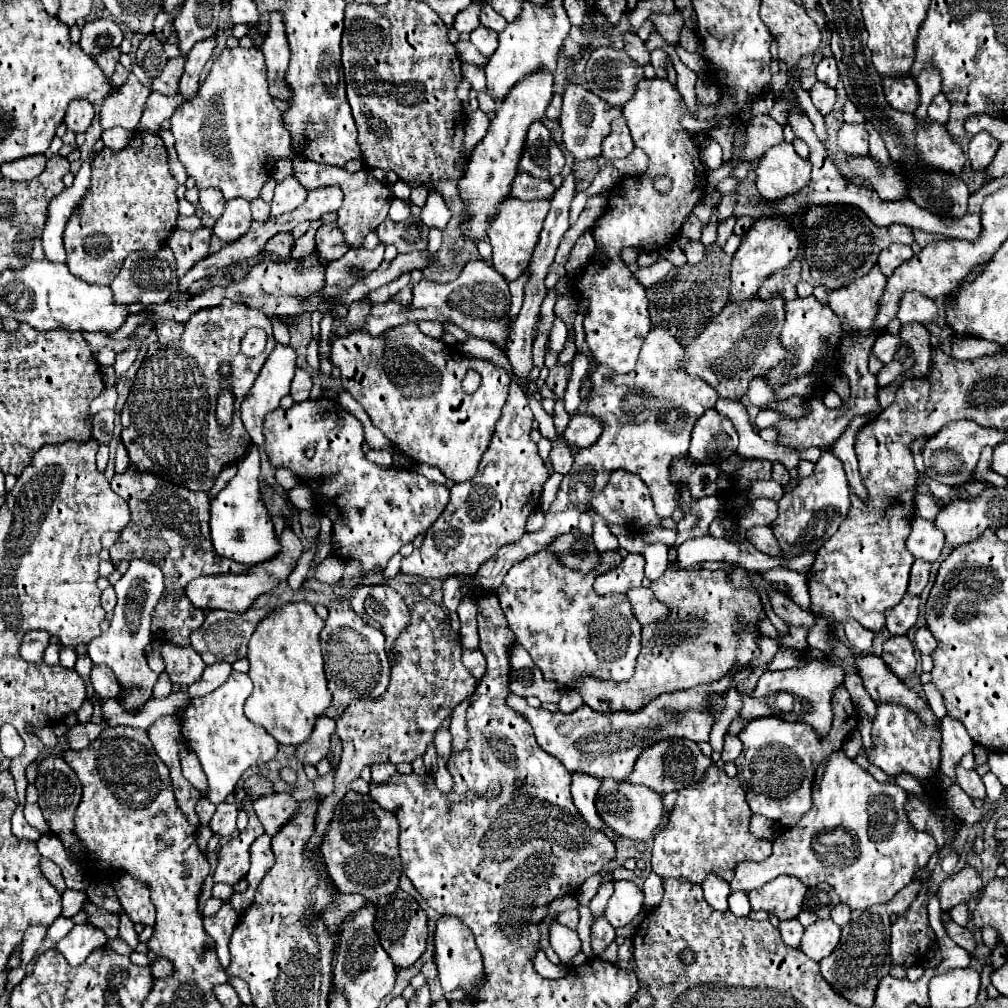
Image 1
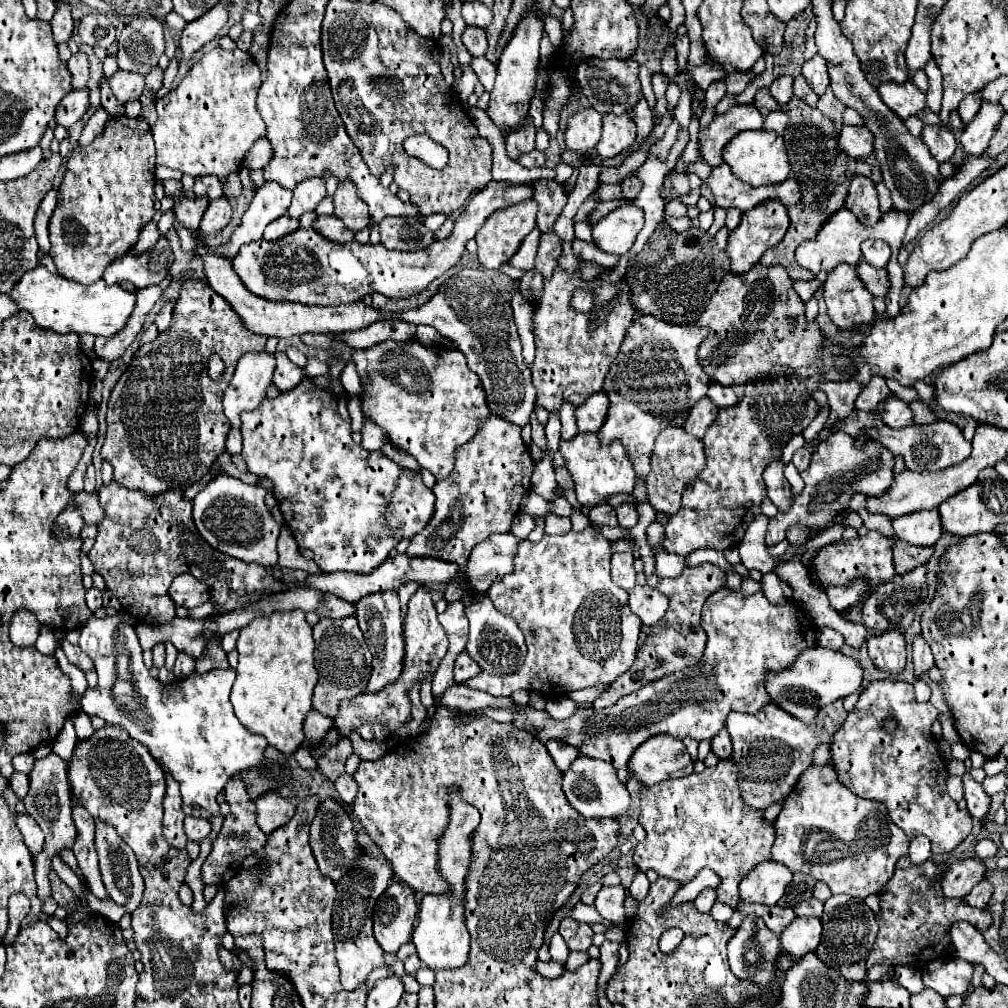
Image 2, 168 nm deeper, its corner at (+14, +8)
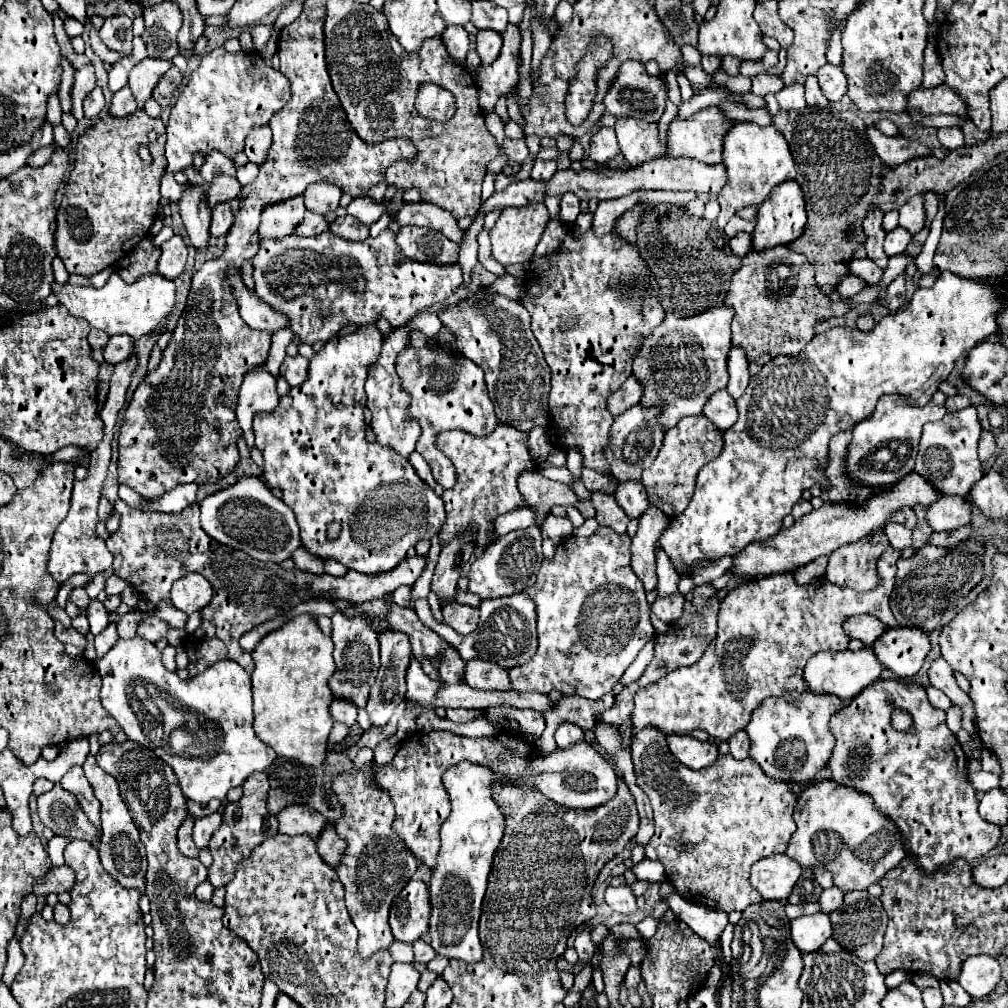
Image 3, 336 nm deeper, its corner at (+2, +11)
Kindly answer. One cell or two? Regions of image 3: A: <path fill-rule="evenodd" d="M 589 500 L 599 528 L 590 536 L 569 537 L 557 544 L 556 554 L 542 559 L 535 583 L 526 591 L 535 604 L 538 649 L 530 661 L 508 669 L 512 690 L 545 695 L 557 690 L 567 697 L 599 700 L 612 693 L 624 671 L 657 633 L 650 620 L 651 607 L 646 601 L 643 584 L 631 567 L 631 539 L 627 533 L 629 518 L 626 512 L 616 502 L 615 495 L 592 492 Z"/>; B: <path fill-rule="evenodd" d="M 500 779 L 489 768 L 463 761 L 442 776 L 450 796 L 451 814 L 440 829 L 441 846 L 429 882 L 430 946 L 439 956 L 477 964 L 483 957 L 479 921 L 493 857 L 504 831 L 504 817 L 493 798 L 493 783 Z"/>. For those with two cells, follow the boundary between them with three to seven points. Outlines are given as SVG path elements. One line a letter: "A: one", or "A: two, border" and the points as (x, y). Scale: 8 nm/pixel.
A: two, border (599, 526), (607, 525), (617, 532), (626, 533)
B: one

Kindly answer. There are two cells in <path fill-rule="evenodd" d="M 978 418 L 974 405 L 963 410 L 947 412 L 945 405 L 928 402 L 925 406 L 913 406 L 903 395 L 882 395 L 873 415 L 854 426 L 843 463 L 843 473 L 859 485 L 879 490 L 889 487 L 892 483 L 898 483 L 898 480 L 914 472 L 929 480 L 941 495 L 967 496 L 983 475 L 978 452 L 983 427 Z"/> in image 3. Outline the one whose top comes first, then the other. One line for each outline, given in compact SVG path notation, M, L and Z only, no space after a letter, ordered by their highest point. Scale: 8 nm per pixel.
M882 395L873 415L854 426L843 463L844 475L859 485L877 490L898 483L914 471L924 425L941 420L945 414L945 405L928 402L925 406L913 406L903 395Z
M974 405L963 410L947 412L941 420L924 425L915 459L914 473L929 480L945 496L969 495L969 490L982 478L979 462L979 438L983 427Z

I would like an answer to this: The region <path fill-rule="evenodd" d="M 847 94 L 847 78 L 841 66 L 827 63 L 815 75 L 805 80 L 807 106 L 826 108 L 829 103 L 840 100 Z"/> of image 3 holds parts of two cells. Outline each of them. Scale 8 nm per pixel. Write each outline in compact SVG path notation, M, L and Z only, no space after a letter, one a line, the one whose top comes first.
M832 63L824 64L815 76L829 103L838 101L847 94L847 78L841 66Z
M812 75L805 80L805 102L807 106L810 107L829 107L829 101L824 97L815 75Z

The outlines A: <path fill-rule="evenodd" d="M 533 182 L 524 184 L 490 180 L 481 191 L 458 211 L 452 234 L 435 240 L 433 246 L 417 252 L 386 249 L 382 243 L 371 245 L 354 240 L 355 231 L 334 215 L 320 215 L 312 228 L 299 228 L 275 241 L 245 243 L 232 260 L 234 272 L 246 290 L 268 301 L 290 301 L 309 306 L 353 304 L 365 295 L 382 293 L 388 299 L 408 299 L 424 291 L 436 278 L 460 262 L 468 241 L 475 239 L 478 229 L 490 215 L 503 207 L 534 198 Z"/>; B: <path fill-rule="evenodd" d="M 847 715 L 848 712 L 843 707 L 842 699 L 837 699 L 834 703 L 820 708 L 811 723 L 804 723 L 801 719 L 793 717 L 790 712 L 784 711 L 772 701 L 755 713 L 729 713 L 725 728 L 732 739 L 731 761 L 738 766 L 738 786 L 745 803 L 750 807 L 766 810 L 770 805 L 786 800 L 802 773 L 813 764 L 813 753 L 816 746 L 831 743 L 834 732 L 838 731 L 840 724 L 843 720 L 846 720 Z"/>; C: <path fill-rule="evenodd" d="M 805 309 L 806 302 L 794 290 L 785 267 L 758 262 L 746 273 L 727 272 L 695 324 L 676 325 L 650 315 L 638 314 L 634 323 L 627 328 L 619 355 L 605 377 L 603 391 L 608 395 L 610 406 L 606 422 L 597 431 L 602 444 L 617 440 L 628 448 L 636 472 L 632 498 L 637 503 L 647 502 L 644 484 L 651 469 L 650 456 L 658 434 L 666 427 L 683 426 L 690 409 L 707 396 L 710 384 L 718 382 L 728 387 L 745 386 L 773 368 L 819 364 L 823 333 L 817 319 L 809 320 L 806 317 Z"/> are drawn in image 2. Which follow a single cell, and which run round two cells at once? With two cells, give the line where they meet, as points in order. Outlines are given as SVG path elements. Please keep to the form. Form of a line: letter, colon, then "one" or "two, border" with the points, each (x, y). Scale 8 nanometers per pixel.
A: two, border (312, 228), (324, 237), (336, 242), (342, 243), (353, 240)
B: one
C: two, border (696, 323), (708, 330), (698, 348), (697, 358), (713, 381)

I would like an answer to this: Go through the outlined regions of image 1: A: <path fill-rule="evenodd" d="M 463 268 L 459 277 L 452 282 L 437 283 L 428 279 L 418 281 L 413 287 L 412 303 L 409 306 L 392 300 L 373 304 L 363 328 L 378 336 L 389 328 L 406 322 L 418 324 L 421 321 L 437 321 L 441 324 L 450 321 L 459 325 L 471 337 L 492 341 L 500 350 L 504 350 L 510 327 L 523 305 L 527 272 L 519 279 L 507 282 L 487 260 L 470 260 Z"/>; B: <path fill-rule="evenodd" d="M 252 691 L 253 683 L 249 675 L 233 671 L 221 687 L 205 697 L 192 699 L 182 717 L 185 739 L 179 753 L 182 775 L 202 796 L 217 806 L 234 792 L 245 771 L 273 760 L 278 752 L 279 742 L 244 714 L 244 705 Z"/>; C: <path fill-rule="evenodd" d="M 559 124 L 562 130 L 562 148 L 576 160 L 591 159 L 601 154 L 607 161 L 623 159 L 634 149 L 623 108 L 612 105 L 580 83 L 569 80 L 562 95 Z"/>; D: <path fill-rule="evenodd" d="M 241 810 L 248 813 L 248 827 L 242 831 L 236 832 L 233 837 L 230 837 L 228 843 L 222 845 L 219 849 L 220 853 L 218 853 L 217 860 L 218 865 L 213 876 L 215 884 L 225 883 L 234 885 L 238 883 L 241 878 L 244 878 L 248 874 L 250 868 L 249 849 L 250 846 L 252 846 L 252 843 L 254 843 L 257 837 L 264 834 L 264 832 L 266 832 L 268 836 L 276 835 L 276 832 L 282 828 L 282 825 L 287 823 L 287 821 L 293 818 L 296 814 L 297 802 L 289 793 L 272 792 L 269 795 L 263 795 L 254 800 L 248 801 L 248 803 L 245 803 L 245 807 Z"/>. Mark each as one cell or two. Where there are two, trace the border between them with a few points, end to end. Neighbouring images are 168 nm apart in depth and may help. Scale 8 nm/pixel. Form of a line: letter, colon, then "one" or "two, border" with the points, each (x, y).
A: two, border (509, 282), (510, 303), (505, 324), (509, 328)
B: two, border (184, 745), (195, 754), (205, 774), (207, 781), (205, 795)
C: two, border (622, 116), (617, 116), (611, 121), (609, 132), (600, 144), (601, 153)
D: two, border (251, 801), (250, 806), (265, 831)

